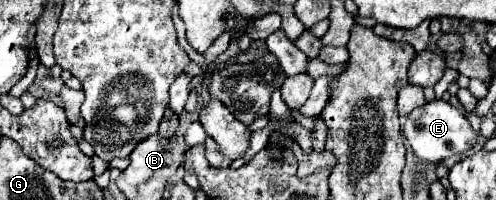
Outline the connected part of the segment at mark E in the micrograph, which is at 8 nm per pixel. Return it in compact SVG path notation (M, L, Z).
M434 100L430 104L424 104L422 108L414 110L404 122L404 136L410 142L414 154L426 162L448 160L450 156L472 150L478 144L472 124L466 120L466 116L444 100Z

